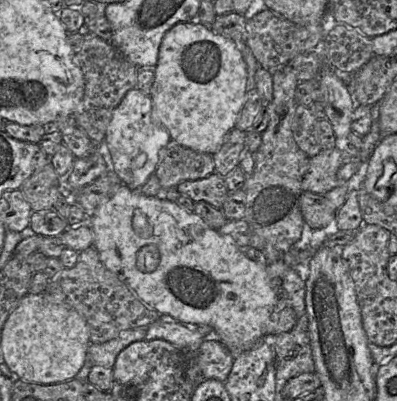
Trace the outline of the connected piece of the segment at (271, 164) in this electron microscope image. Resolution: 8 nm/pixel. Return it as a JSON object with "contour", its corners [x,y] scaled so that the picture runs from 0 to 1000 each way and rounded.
{"contour":[[[715,162],[685,180],[685,195],[688,247],[670,259],[678,307],[668,327],[660,332],[660,357],[655,367],[637,384],[642,397],[640,424],[630,436],[622,436],[612,464],[612,476],[620,484],[620,534],[615,549],[625,554],[637,579],[630,613],[657,623],[678,658],[713,648],[715,631],[736,618],[736,611],[758,591],[768,551],[753,514],[756,486],[766,476],[819,484],[841,466],[869,459],[872,451],[856,451],[849,441],[854,419],[884,399],[909,401],[912,409],[927,409],[932,392],[960,349],[955,252],[932,264],[937,297],[935,319],[927,334],[912,342],[912,364],[907,374],[902,374],[899,394],[879,394],[879,389],[851,367],[811,372],[796,389],[776,389],[751,367],[736,334],[736,302],[748,269],[743,224],[753,202],[723,162]]]}

